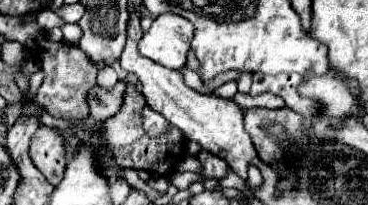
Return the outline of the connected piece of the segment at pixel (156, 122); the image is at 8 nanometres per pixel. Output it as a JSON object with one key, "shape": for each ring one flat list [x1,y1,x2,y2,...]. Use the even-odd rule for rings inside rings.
{"shape":[[148,104,142,108,142,118,144,118,144,132,152,138,160,138,170,128,168,120,162,118,162,114,152,110]]}

